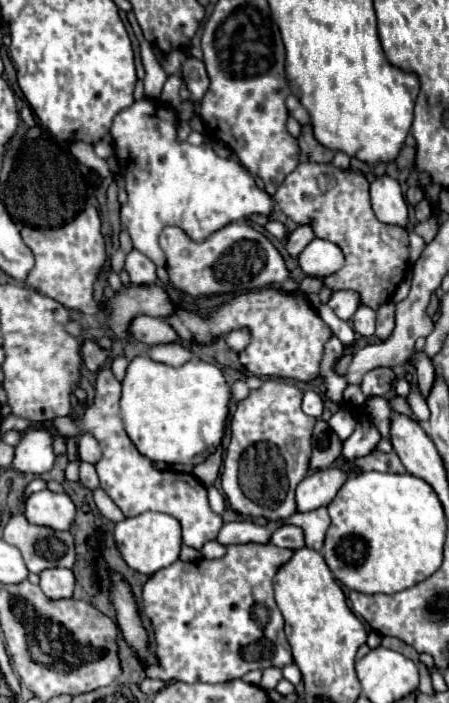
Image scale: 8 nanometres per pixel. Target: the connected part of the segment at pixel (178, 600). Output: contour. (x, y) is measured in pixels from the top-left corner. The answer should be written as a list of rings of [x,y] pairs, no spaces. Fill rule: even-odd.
[[[239,544],[227,546],[227,554],[217,560],[177,560],[169,568],[155,572],[143,584],[141,612],[149,618],[155,634],[155,664],[147,664],[147,678],[163,682],[181,680],[187,684],[195,682],[229,682],[243,678],[249,670],[263,670],[269,666],[283,668],[293,662],[291,648],[283,634],[283,616],[273,600],[273,576],[293,556],[289,548],[277,548],[273,544]]]

